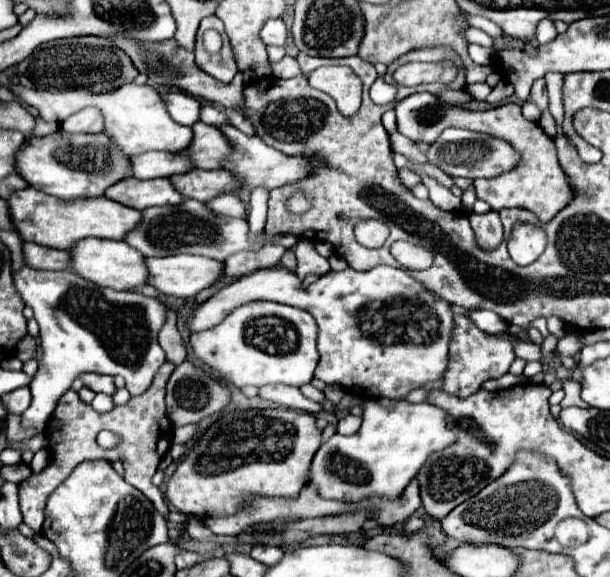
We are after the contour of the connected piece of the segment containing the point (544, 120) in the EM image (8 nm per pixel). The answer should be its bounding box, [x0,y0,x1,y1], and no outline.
[539,111,557,137]

